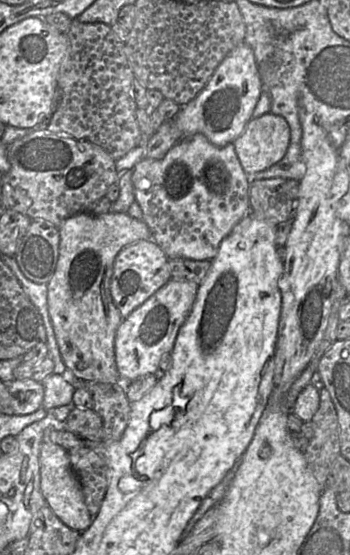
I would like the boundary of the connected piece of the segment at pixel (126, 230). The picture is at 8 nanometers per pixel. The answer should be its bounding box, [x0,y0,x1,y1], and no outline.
[47,212,151,383]

